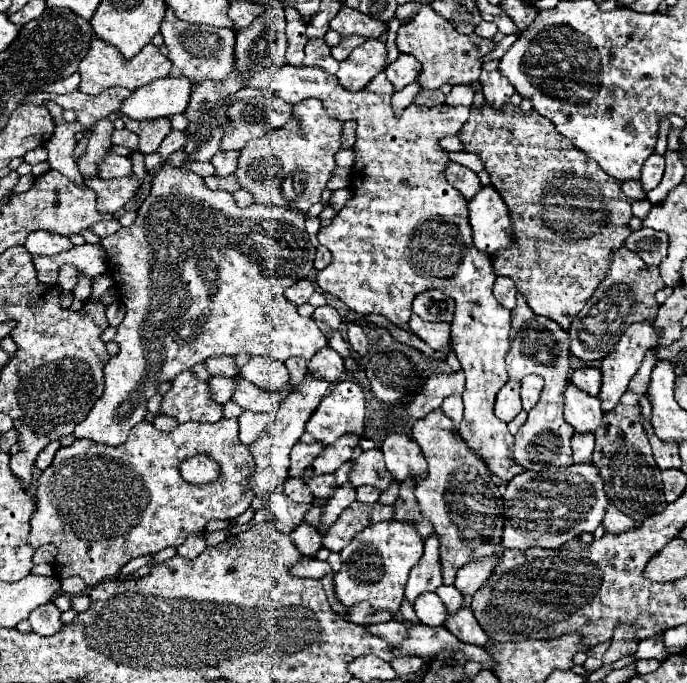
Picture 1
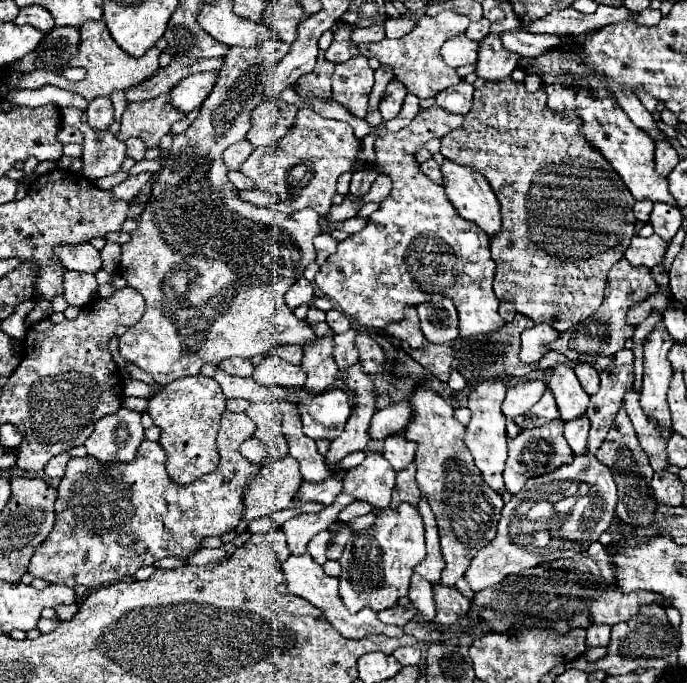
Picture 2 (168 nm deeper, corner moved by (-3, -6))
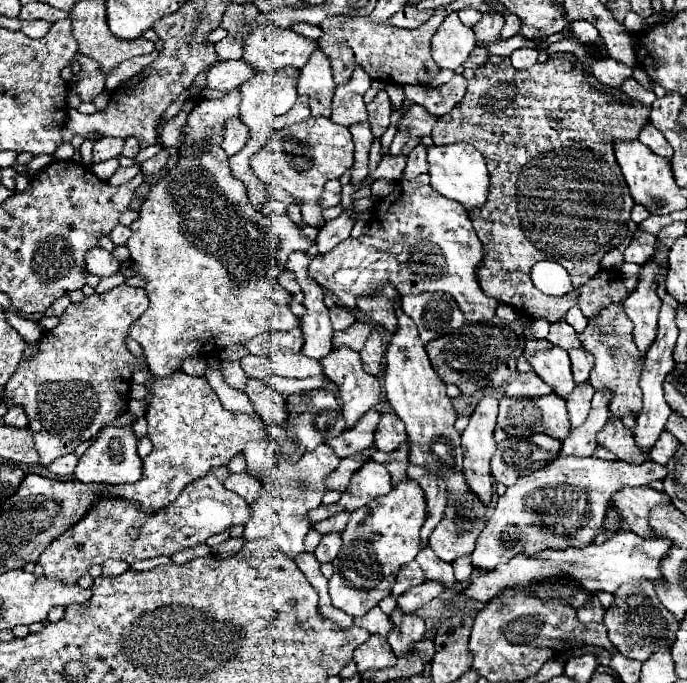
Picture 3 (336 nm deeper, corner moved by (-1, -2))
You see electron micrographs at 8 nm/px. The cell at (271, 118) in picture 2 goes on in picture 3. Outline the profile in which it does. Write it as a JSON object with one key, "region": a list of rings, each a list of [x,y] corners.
{"region":[[[298,96],[293,107],[283,115],[276,118],[275,130],[281,130],[285,126],[299,123],[307,120],[311,116],[311,111],[308,105],[308,98],[306,96]]]}

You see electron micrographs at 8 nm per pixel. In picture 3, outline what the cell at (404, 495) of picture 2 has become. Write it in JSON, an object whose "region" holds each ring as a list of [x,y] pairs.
{"region":[[[409,444],[399,446],[397,450],[393,450],[393,454],[385,454],[385,452],[373,452],[373,460],[383,464],[387,468],[387,472],[393,478],[393,484],[399,484],[407,478],[405,470],[407,470],[407,452],[409,452]]]}

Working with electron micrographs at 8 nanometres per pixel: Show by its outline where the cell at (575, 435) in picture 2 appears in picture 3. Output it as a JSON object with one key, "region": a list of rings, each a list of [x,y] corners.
{"region":[[[583,382],[583,384],[577,384],[575,390],[571,392],[571,398],[567,398],[567,410],[569,410],[569,416],[571,416],[573,428],[581,426],[587,420],[593,392],[595,392],[593,386],[589,382]]]}

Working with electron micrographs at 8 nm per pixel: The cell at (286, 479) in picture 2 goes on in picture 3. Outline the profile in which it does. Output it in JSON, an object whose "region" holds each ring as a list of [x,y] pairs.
{"region":[[[243,472],[243,474],[229,474],[229,478],[225,480],[225,488],[231,490],[231,492],[235,492],[235,494],[239,494],[249,504],[253,504],[261,496],[263,484],[253,474]]]}

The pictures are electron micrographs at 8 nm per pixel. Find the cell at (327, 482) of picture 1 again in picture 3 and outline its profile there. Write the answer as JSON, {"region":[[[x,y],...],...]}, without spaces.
{"region":[[[249,378],[243,392],[251,398],[251,404],[255,406],[257,414],[263,420],[287,426],[287,410],[285,410],[285,398],[269,388],[263,380]]]}

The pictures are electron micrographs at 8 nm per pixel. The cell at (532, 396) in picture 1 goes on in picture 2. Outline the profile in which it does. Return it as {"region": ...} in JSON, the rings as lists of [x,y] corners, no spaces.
{"region":[[[547,390],[541,400],[529,410],[527,416],[519,416],[515,422],[517,426],[521,426],[521,430],[527,430],[527,428],[537,428],[537,426],[543,426],[547,424],[549,420],[553,418],[559,418],[559,410],[555,406],[555,398],[553,398],[553,392]]]}

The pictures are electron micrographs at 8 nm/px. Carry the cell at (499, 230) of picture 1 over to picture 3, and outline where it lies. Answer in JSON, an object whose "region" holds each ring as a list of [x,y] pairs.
{"region":[[[445,144],[445,146],[431,146],[427,148],[427,164],[429,164],[429,176],[431,186],[465,206],[465,210],[473,210],[483,206],[489,194],[489,172],[485,166],[485,158],[481,152],[471,144]]]}

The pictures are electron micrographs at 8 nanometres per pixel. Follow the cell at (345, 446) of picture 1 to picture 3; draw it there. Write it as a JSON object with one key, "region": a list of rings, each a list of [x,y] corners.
{"region":[[[333,346],[331,354],[327,354],[327,358],[323,358],[323,370],[325,376],[329,380],[333,380],[339,388],[339,396],[343,400],[343,416],[347,426],[351,428],[367,410],[371,410],[377,402],[379,402],[379,394],[381,394],[381,384],[375,376],[367,374],[361,366],[361,358],[359,352],[347,348],[347,346]]]}

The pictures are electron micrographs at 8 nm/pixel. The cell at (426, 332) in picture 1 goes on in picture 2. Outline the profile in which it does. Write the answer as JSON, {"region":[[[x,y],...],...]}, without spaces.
{"region":[[[409,308],[405,320],[387,326],[385,332],[403,340],[403,342],[407,342],[411,348],[421,348],[423,344],[427,344],[427,338],[421,334],[421,326],[419,326],[419,318],[417,318],[415,308]]]}

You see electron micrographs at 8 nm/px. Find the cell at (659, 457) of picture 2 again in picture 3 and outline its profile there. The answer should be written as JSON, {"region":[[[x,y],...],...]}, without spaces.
{"region":[[[611,304],[597,316],[587,320],[587,328],[579,334],[579,342],[595,358],[589,382],[595,390],[611,390],[613,398],[609,402],[609,412],[613,416],[633,416],[641,410],[641,390],[639,374],[643,370],[643,354],[633,342],[633,322],[627,318],[621,304]]]}

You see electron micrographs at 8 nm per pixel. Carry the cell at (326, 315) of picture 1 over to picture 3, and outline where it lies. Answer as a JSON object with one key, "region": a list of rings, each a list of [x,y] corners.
{"region":[[[333,306],[333,308],[329,310],[329,314],[331,314],[333,330],[345,330],[345,328],[349,328],[349,326],[357,320],[357,318],[355,318],[355,314],[353,314],[351,310],[341,308],[341,306]]]}

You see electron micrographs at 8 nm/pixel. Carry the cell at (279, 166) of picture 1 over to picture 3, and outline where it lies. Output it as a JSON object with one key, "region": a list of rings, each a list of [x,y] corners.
{"region":[[[307,118],[299,124],[277,130],[271,140],[253,156],[251,168],[265,184],[275,184],[301,200],[303,220],[309,226],[323,226],[321,206],[317,204],[323,184],[341,178],[353,164],[353,142],[349,128],[331,122],[331,118]]]}

